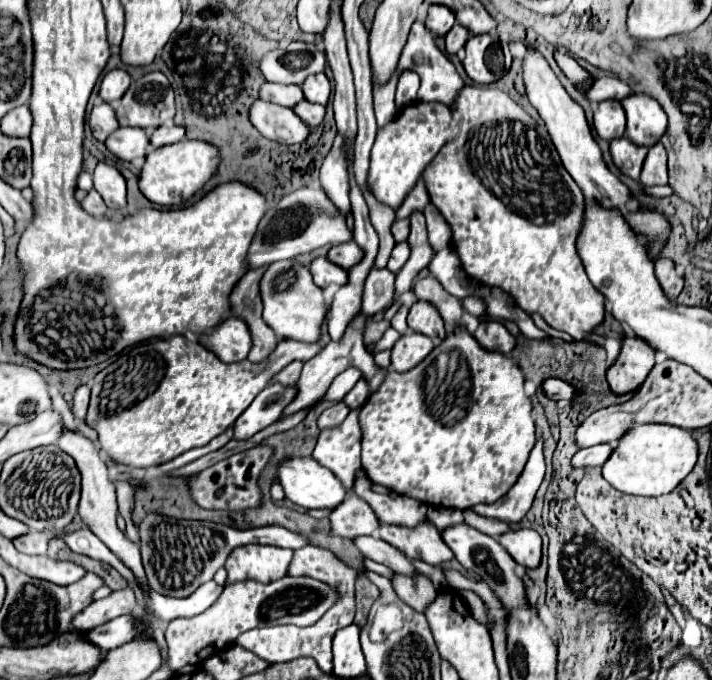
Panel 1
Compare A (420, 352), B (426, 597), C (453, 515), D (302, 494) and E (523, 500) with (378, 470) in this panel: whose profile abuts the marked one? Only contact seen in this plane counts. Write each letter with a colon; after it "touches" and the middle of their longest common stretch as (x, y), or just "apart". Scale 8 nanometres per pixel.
A: touches (415, 366)
B: apart
C: touches (445, 507)
D: apart
E: touches (517, 478)

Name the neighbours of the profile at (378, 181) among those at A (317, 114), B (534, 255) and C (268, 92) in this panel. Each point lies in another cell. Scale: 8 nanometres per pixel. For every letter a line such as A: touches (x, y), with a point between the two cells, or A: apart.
A: apart
B: touches (446, 141)
C: apart

